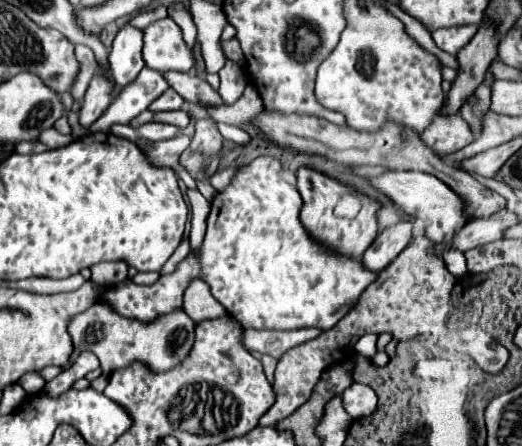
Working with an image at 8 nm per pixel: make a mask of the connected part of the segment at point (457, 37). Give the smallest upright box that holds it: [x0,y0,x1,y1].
[433,26,479,54]

